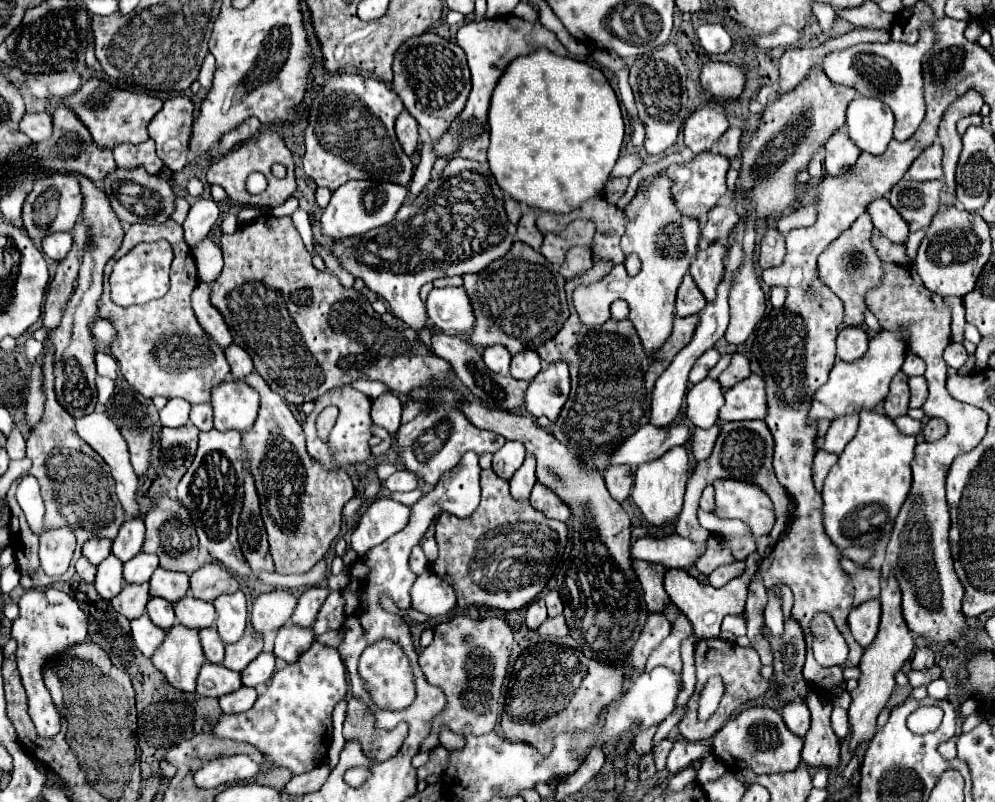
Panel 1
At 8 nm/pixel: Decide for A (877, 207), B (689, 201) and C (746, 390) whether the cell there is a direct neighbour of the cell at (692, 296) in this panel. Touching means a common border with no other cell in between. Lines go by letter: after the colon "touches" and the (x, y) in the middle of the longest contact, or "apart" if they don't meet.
A: apart
B: apart
C: apart

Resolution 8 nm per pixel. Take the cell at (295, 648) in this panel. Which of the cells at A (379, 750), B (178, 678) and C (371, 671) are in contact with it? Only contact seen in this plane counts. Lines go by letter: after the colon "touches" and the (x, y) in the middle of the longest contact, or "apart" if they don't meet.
A: apart
B: apart
C: apart

